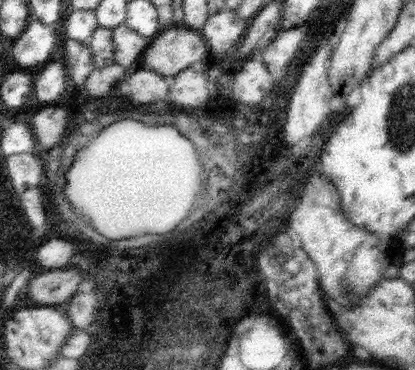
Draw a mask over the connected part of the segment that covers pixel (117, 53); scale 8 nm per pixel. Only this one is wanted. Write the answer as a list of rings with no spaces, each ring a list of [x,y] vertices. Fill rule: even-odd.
[[[125,23],[113,28],[114,62],[120,64],[126,72],[141,64],[141,59],[148,48],[149,40],[131,30]]]

